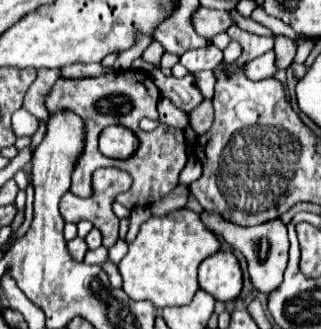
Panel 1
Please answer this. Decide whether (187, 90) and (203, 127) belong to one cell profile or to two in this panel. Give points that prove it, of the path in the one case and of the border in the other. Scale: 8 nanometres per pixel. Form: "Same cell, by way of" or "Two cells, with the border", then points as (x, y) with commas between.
Two cells, with the border (188, 114), (192, 113), (205, 99)

